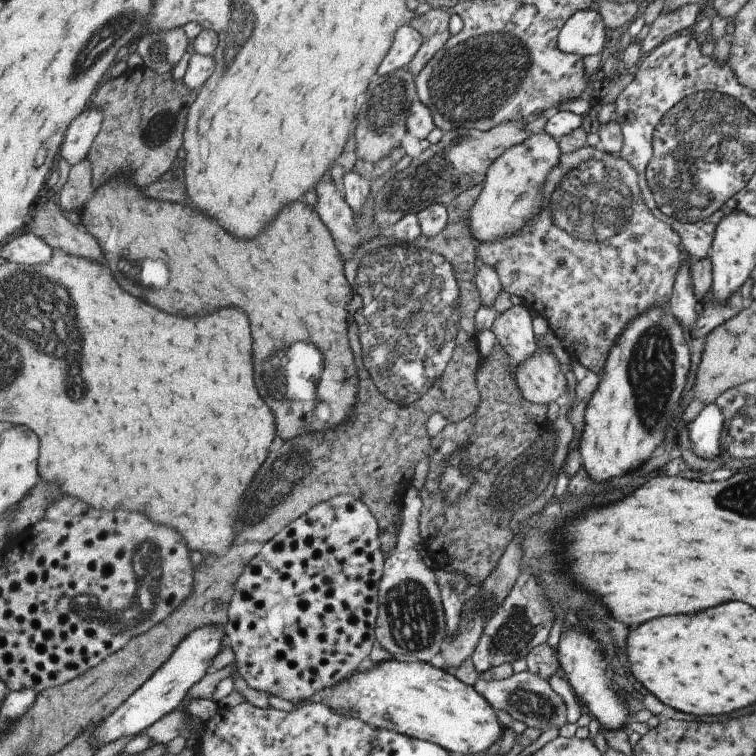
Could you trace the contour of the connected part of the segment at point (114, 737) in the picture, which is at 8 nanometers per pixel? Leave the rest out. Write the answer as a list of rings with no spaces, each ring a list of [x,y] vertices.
[[[205,626],[189,634],[189,638],[181,642],[173,658],[165,666],[161,666],[161,670],[157,670],[157,674],[153,674],[153,678],[145,686],[141,686],[141,690],[137,690],[119,710],[115,710],[105,722],[97,726],[97,732],[95,732],[97,746],[103,748],[105,744],[117,742],[119,738],[139,736],[141,732],[147,732],[151,726],[163,720],[167,714],[179,710],[189,698],[193,686],[197,686],[213,670],[211,662],[223,650],[225,636],[227,636],[227,630],[223,626]]]

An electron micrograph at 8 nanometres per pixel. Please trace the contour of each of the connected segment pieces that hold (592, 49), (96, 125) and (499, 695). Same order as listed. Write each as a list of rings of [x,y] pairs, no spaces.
[[[595,6],[585,12],[573,14],[561,28],[557,36],[557,48],[565,54],[579,54],[579,56],[595,56],[595,52],[603,50],[605,46],[605,30],[601,14]]]
[[[89,108],[85,114],[81,114],[81,118],[77,118],[77,122],[73,122],[73,126],[65,138],[63,152],[61,152],[63,160],[67,160],[71,166],[87,160],[103,126],[105,126],[103,108]]]
[[[523,672],[523,674],[515,674],[509,680],[487,680],[485,676],[479,676],[475,682],[475,688],[487,698],[487,702],[495,708],[495,710],[505,710],[507,714],[511,714],[513,720],[521,720],[525,722],[529,728],[537,728],[541,732],[549,730],[549,728],[561,728],[565,726],[565,704],[559,698],[559,694],[555,694],[547,680],[539,678],[533,672]]]

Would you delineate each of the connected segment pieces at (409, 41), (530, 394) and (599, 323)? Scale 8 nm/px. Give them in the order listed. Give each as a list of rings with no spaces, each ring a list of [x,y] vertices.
[[[411,24],[403,26],[397,32],[397,40],[393,44],[393,50],[389,52],[387,60],[381,64],[379,76],[391,74],[399,68],[407,68],[417,58],[417,54],[423,50],[423,46],[425,46],[425,34],[421,34],[421,30]]]
[[[537,350],[529,360],[517,364],[517,378],[523,396],[535,404],[549,406],[565,390],[565,378],[551,352]]]
[[[583,146],[571,154],[561,154],[561,166],[543,182],[543,208],[533,222],[505,242],[483,242],[475,254],[483,264],[495,266],[503,280],[503,290],[521,296],[525,306],[547,320],[549,330],[561,340],[565,352],[593,372],[601,372],[613,342],[635,316],[651,306],[667,306],[675,274],[681,268],[683,252],[679,234],[657,220],[645,206],[637,170],[619,154],[607,154],[597,146]]]

